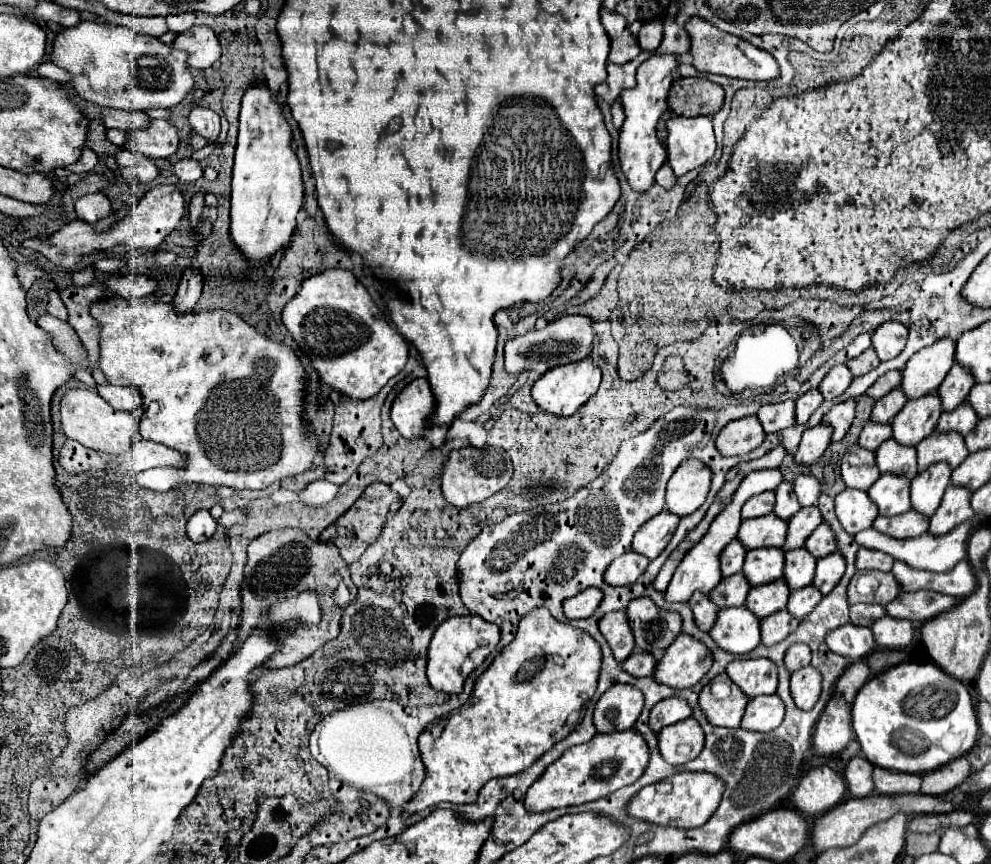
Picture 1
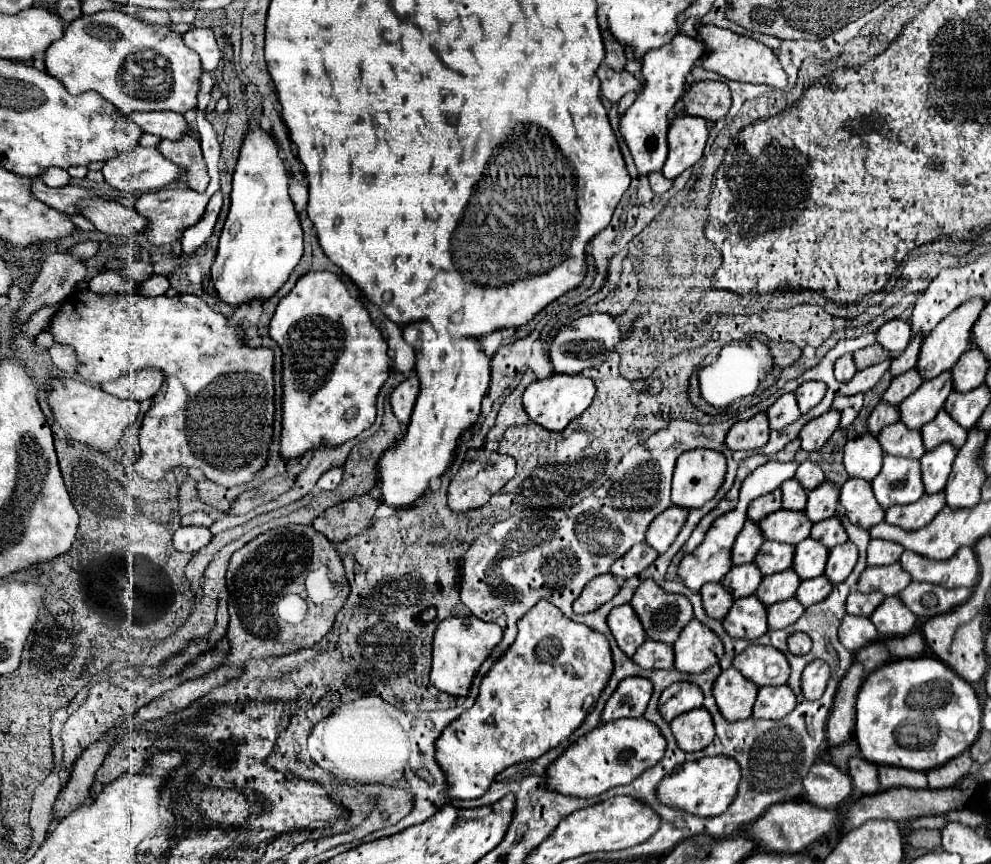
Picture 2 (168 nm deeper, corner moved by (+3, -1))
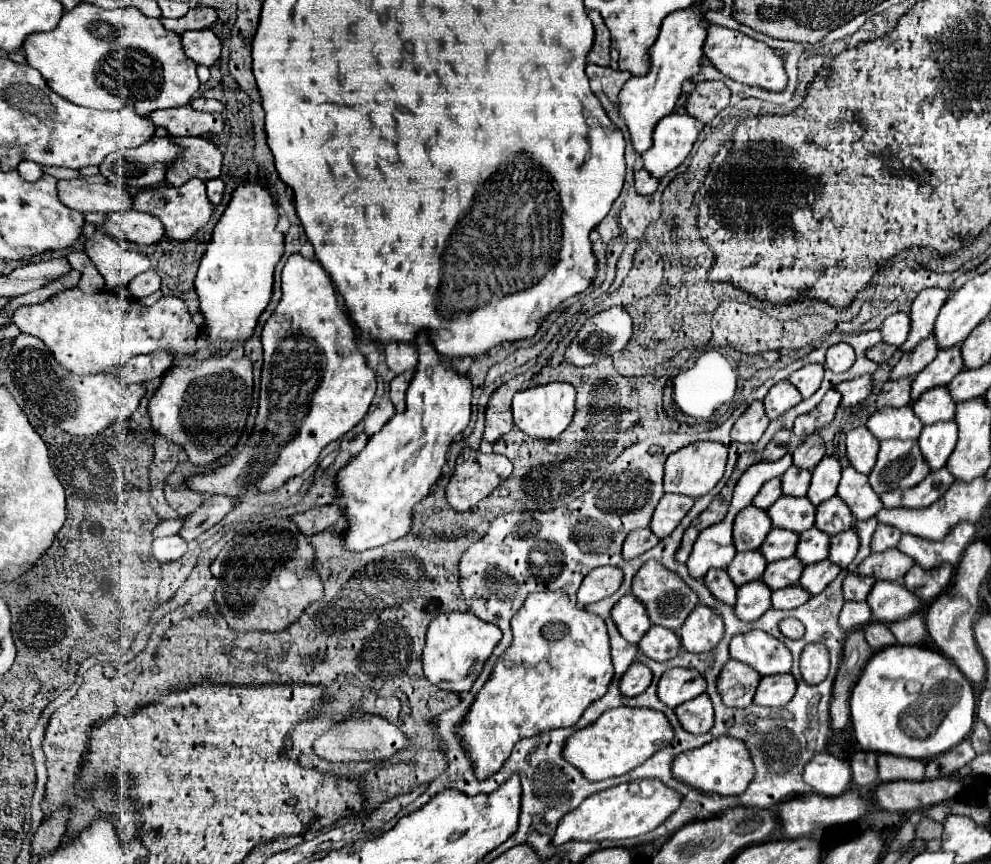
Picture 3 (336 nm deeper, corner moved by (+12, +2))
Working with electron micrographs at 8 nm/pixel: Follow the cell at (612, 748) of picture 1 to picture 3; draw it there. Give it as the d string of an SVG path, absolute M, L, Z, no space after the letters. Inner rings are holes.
M612 708L604 712L590 726L576 730L564 748L564 758L576 766L588 780L606 780L612 776L626 774L668 746L674 738L674 730L668 718L652 708Z

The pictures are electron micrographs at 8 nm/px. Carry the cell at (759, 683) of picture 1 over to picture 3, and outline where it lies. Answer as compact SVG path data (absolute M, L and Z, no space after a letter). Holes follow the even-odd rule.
M754 630L748 634L736 634L730 642L730 656L752 666L760 676L790 672L792 654L774 636Z

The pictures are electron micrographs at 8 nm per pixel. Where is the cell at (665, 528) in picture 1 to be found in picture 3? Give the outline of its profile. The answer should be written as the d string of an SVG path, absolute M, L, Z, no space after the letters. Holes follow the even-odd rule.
M664 494L658 502L650 528L658 538L666 538L688 514L688 510L694 506L694 498L690 496L678 496L678 494Z

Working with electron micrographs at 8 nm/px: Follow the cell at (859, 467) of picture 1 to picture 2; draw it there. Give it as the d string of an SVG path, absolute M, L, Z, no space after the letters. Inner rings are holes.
M865 433L857 439L849 439L845 443L843 465L849 473L849 477L873 481L875 475L881 471L881 461L883 461L881 445L869 433Z

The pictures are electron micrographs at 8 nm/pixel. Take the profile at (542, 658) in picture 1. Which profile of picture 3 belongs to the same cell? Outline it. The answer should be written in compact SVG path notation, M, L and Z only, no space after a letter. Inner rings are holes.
M562 590L530 594L522 608L512 616L512 632L512 646L498 658L490 680L484 684L470 712L466 714L466 720L458 728L458 734L462 736L472 758L474 774L480 780L502 768L518 740L536 736L544 730L574 726L584 710L606 694L606 688L614 678L606 622L600 616L586 612L584 606L576 604L574 596L566 596Z

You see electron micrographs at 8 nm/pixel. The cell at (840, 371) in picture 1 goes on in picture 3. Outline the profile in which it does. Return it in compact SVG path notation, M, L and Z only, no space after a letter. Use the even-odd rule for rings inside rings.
M832 344L828 350L826 350L826 368L830 368L832 372L844 372L848 370L856 360L856 354L854 354L854 348L850 344Z

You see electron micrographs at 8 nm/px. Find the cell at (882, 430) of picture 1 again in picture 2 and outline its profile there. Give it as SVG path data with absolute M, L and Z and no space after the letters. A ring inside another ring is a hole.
M881 401L881 403L873 409L873 413L869 415L869 419L867 419L867 429L869 429L869 433L871 433L873 437L877 437L883 427L887 427L887 425L891 425L891 423L897 423L897 421L899 421L899 409L897 409L897 407L891 407L891 405L887 405L887 403Z

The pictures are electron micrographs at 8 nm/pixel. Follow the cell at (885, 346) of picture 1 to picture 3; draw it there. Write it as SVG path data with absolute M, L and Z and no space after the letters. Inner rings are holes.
M904 312L888 316L882 324L882 338L886 344L900 346L902 342L906 342L908 332L910 332L910 314Z

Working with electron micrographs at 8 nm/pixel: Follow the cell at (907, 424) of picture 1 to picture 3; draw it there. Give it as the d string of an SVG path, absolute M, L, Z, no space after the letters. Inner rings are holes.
M960 344L954 348L940 348L938 356L914 378L912 382L912 400L916 400L922 392L934 388L934 386L944 386L950 384L950 380L962 372L962 352Z

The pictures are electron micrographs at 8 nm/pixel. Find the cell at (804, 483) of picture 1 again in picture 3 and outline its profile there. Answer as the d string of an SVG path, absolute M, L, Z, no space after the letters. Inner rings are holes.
M818 432L810 434L804 438L804 442L792 452L794 456L794 464L800 466L800 468L808 468L808 470L814 470L816 464L824 458L824 440Z

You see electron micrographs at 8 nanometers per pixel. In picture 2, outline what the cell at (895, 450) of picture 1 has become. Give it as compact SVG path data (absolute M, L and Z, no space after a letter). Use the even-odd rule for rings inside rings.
M901 421L885 427L877 437L885 455L907 457L907 459L921 459L923 457L923 441L919 431L907 429Z

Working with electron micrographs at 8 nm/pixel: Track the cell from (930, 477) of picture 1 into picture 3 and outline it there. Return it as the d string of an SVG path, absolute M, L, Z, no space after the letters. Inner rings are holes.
M954 420L924 426L918 442L920 442L922 454L932 470L940 470L942 466L946 466L946 460L948 460L950 452L954 450L956 440L958 440L958 428L956 428Z

